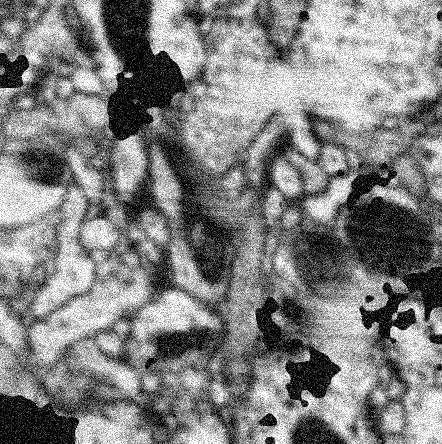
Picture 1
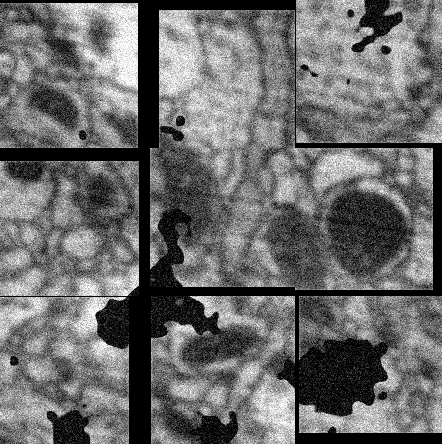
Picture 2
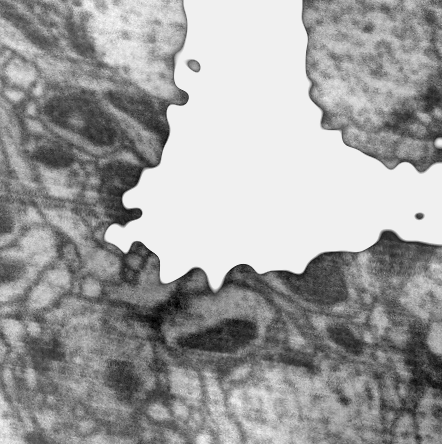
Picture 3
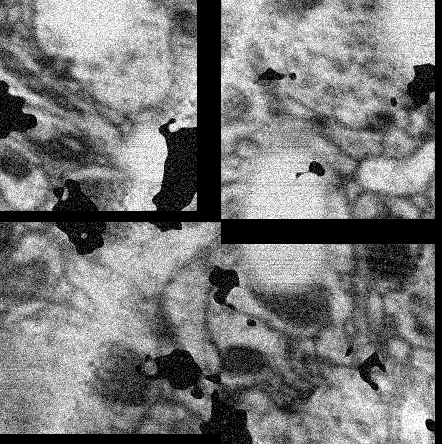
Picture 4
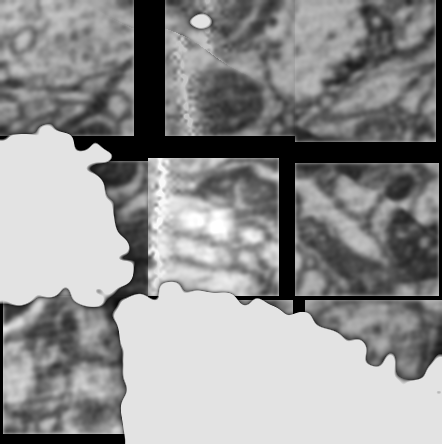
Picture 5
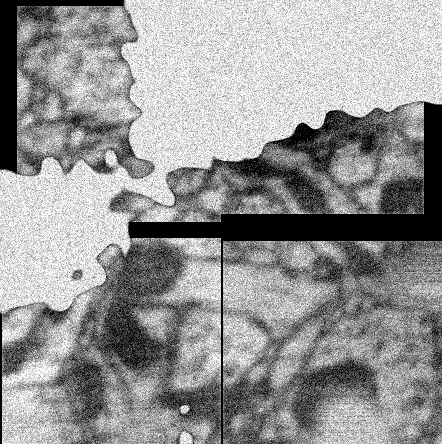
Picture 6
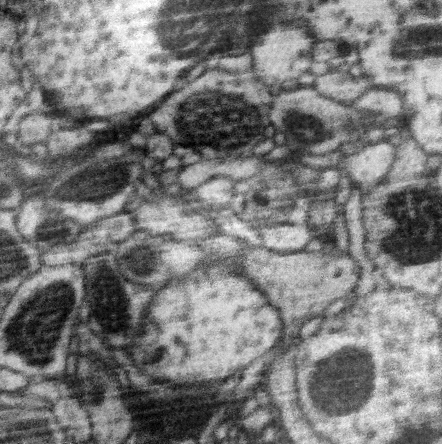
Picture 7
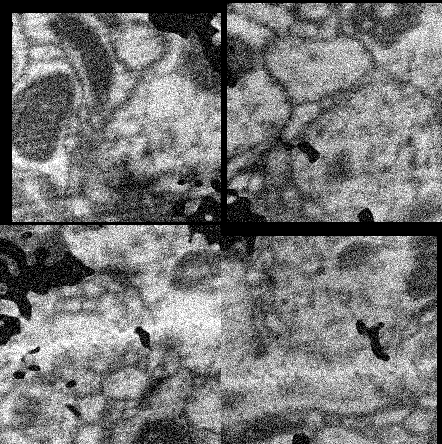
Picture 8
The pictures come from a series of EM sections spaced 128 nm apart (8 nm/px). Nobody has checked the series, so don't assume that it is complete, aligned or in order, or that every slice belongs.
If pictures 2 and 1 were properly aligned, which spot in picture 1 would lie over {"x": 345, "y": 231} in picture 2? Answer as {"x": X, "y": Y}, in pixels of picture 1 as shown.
{"x": 371, "y": 243}

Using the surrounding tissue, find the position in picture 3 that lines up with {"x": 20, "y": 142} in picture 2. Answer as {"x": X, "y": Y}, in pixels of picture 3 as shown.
{"x": 46, "y": 145}

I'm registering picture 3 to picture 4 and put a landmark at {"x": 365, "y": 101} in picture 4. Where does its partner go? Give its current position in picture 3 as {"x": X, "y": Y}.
{"x": 378, "y": 101}

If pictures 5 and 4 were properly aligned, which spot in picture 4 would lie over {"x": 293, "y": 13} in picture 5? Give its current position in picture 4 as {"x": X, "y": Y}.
{"x": 142, "y": 18}

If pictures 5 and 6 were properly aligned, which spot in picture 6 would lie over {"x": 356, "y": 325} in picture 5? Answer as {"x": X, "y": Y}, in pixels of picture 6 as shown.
{"x": 362, "y": 335}

